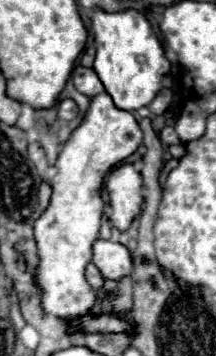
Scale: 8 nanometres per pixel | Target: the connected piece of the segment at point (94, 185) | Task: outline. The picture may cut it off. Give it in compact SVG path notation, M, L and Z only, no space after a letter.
M101 93L93 99L85 121L71 133L69 141L65 143L63 151L59 153L59 159L55 163L57 175L51 181L53 187L53 197L51 205L45 209L45 213L35 221L35 239L37 239L37 249L39 249L39 267L37 267L37 285L41 287L41 303L43 309L51 315L63 317L63 319L73 319L83 313L87 313L95 305L95 293L85 281L85 267L91 261L91 245L99 237L99 219L103 213L103 199L101 199L101 185L103 177L121 161L125 161L135 149L141 145L143 133L129 111L121 111L113 105L111 97L107 93Z

